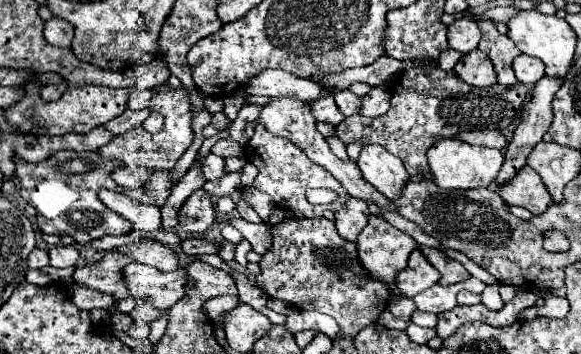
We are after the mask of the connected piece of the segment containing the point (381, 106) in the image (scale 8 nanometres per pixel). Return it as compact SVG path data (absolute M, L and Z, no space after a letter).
M383 85L373 87L371 93L363 97L361 115L365 115L365 117L368 118L375 118L377 115L383 115L383 113L389 109L389 103L391 103L389 91L387 91Z

